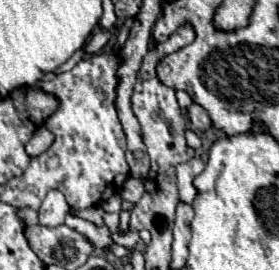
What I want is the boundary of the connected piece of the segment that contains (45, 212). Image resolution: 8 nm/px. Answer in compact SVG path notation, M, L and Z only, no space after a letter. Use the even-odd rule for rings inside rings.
M51 190L39 208L39 224L59 226L59 224L63 224L67 214L69 214L69 204L67 204L63 192Z

